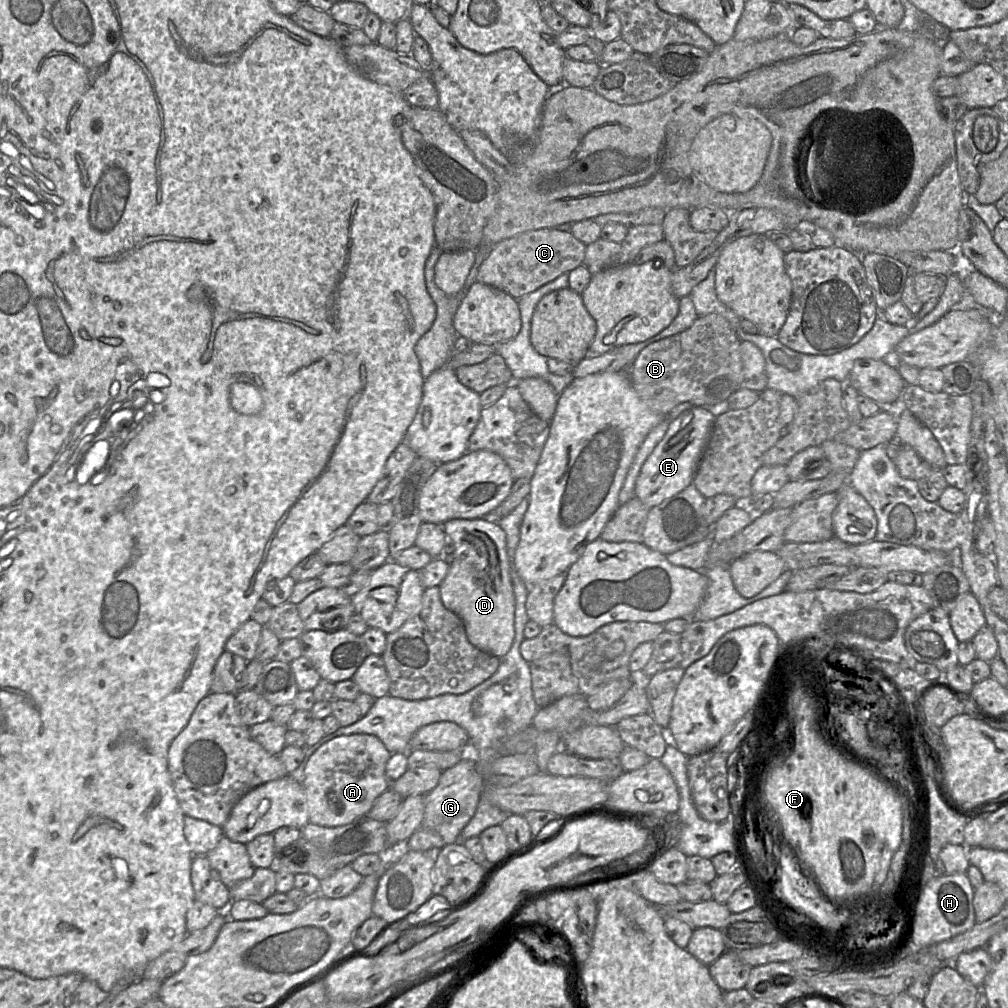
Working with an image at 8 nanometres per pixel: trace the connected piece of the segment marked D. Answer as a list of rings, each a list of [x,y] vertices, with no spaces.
[[[485,518],[452,519],[442,526],[455,547],[454,561],[439,585],[442,603],[462,620],[472,645],[501,658],[511,649],[515,636],[515,596],[506,534],[496,521]]]

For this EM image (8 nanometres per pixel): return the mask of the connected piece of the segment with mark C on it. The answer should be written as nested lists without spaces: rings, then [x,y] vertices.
[[[554,228],[526,231],[496,244],[479,267],[477,280],[519,299],[583,265],[586,247],[571,232]]]

